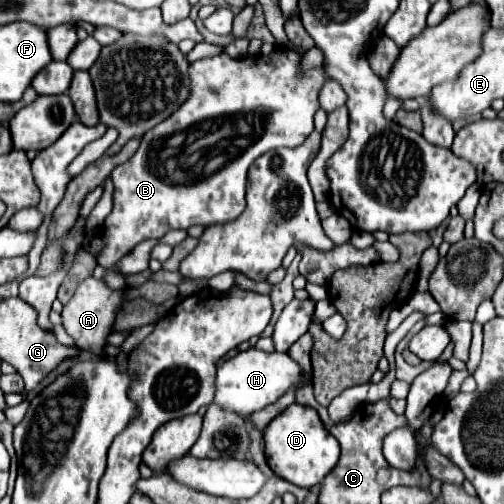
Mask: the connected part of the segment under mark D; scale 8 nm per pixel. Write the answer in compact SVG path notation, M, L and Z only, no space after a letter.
M297 403L289 405L277 419L271 421L271 425L267 425L267 431L263 431L263 441L267 465L285 481L305 489L319 485L339 459L339 443L325 429L317 411Z

